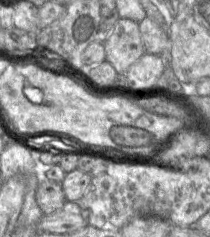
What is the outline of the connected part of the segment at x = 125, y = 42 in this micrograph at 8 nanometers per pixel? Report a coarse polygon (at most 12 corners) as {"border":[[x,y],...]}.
{"border":[[119,18],[103,44],[125,73],[146,52],[139,22]]}

